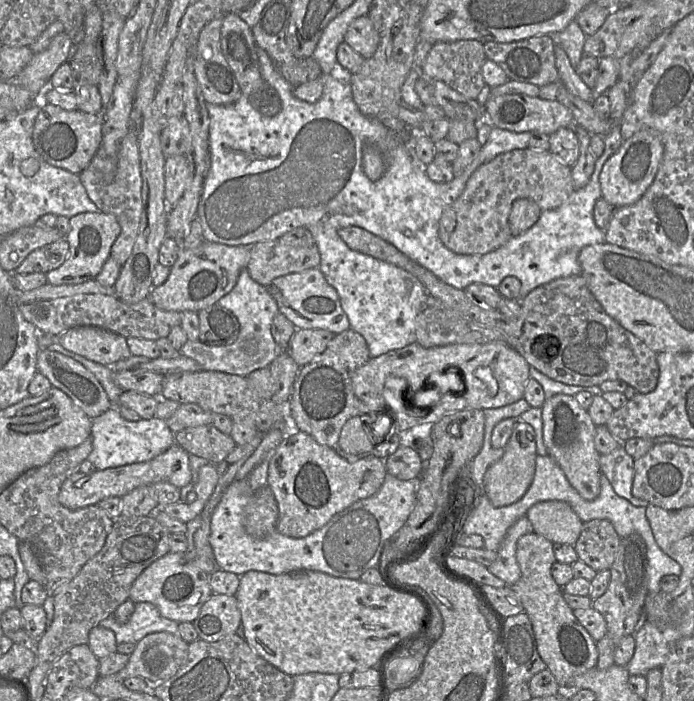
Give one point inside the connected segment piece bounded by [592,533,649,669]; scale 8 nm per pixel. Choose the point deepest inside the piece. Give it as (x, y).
(622, 605)

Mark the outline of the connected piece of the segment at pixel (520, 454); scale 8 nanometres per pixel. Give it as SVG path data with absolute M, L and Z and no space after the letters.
M520 419L517 420L511 437L504 447L503 456L490 465L484 474L483 491L494 507L511 505L525 495L535 475L537 455L533 427Z

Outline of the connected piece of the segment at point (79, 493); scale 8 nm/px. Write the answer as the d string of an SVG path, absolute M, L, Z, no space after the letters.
M175 443L164 453L146 462L96 470L89 475L76 472L62 483L58 494L58 501L66 508L77 510L90 505L97 505L98 502L109 497L122 498L140 486L153 485L157 482L165 481L178 488L182 488L188 485L191 479L189 454Z

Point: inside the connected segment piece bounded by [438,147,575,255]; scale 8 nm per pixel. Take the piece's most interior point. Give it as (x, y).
(476, 222)

